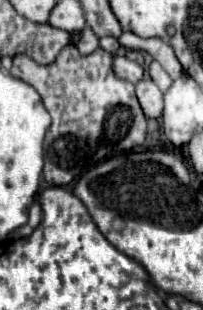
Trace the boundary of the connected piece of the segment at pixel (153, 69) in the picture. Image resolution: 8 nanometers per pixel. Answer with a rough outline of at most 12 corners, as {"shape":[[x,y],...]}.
{"shape":[[158,61],[150,63],[150,77],[162,91],[172,85]]}

